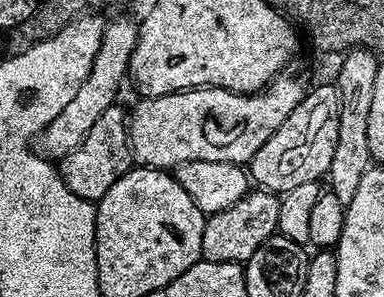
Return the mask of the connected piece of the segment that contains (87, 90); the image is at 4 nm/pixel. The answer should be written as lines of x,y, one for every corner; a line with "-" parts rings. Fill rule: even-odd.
118,18
114,23
107,25
102,31
102,43
100,52
96,52
96,60
92,64
92,72
88,72
88,80
80,84
80,89
76,96
64,109
60,116
52,120
39,134
32,143
34,153
42,158
60,160
68,156
68,152
73,152
75,148
80,148
80,140
88,136
88,131
92,129
92,124
96,124
97,118
102,115
107,108
115,105
118,89
128,78
130,69
130,57
136,48
138,39
138,22
129,22
126,18

